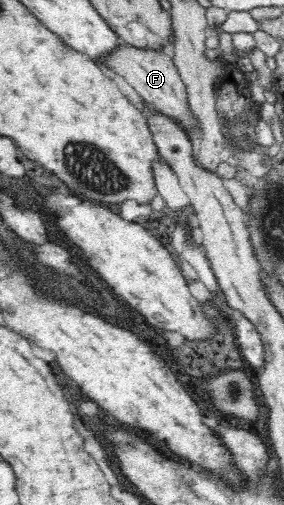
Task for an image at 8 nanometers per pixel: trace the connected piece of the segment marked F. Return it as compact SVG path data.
M126 45L113 53L107 63L107 68L123 76L133 86L148 110L176 122L189 139L196 136L196 131L201 128L201 123L189 105L186 84L182 81L170 53L157 50L137 50Z

